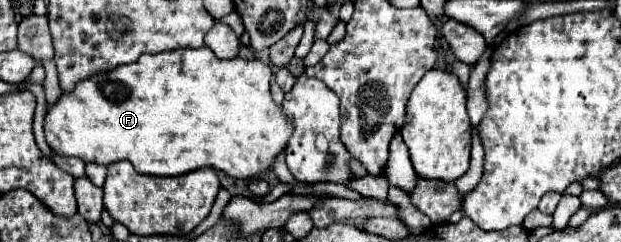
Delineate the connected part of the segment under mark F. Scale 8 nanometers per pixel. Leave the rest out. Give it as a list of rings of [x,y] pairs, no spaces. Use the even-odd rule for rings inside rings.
[[[182,47],[182,49],[174,49],[174,51],[164,51],[158,55],[142,55],[138,61],[134,61],[130,65],[120,65],[116,69],[96,73],[88,79],[82,79],[82,83],[76,83],[76,87],[70,93],[62,91],[56,105],[48,107],[48,113],[44,119],[44,135],[56,155],[78,157],[86,163],[92,161],[92,163],[100,163],[100,165],[110,165],[110,163],[126,159],[134,165],[134,169],[138,173],[158,175],[158,177],[176,177],[176,175],[200,169],[200,167],[212,167],[212,169],[220,169],[236,179],[252,179],[252,177],[256,177],[256,173],[264,173],[268,167],[272,167],[274,157],[280,151],[284,151],[286,141],[290,139],[290,123],[288,123],[286,115],[282,113],[282,109],[270,97],[270,79],[272,79],[272,71],[270,71],[268,63],[264,63],[260,59],[256,59],[256,61],[246,61],[246,59],[224,61],[224,59],[218,59],[210,51],[210,47],[200,47],[200,49]]]

